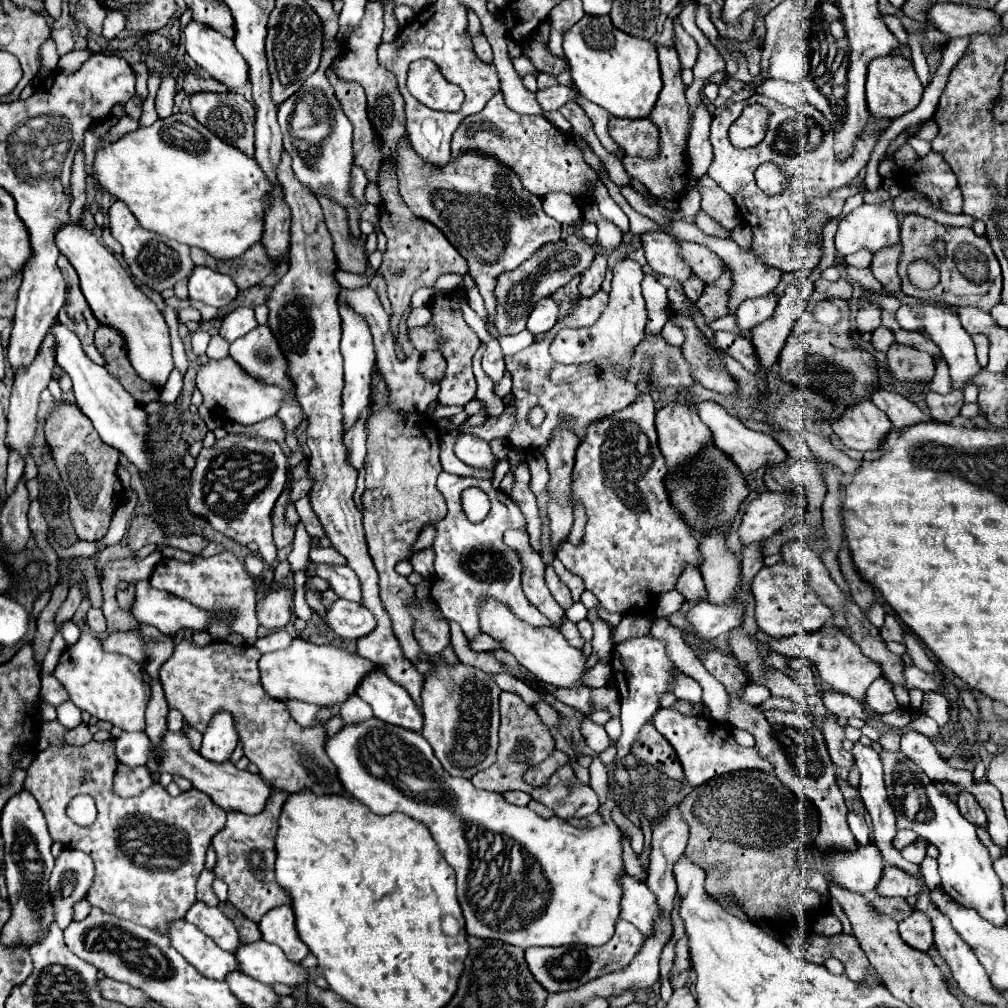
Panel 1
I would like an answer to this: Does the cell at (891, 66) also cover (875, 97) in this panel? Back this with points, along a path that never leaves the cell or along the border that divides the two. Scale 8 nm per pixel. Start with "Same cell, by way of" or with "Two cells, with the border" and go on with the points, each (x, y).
Same cell, by way of (876, 91)

